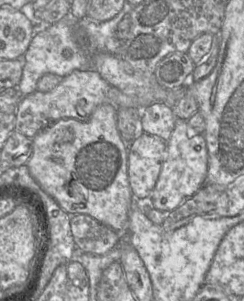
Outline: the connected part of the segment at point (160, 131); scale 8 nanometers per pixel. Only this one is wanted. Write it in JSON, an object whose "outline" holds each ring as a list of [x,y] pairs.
{"outline":[[[154,103],[141,110],[143,133],[156,136],[167,142],[175,127],[173,108],[165,103]]]}

